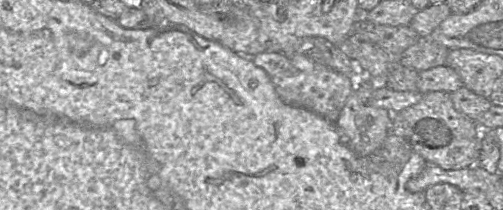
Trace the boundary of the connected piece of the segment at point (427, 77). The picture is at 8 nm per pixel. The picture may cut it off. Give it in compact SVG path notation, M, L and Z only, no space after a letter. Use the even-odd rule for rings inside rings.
M446 64L420 71L417 88L421 93L442 91L453 93L463 86L459 74Z

